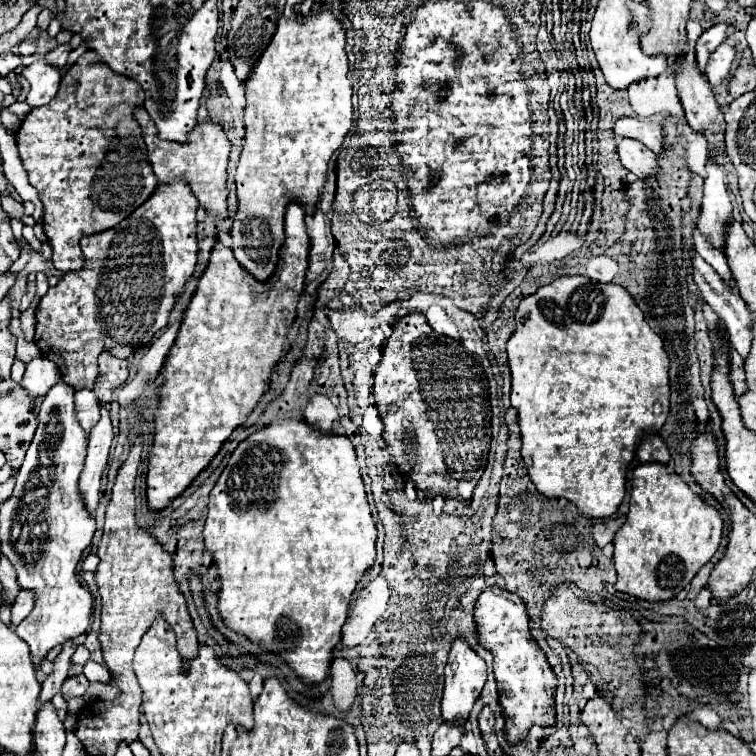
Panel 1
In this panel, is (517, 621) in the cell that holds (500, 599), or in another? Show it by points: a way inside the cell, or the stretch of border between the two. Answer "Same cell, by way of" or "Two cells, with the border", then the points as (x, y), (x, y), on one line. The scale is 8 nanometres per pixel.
Same cell, by way of (511, 610)

